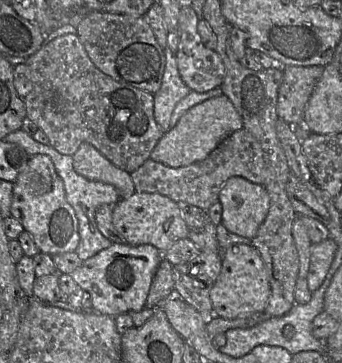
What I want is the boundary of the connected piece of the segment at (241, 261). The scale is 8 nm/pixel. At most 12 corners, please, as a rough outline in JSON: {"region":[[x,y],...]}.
{"region":[[251,244],[221,252],[213,315],[263,313],[271,287]]}

